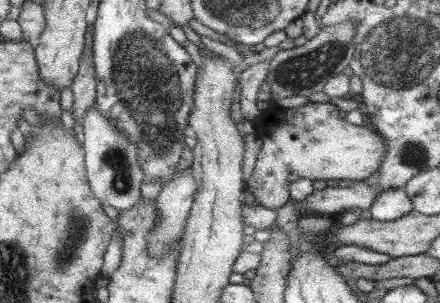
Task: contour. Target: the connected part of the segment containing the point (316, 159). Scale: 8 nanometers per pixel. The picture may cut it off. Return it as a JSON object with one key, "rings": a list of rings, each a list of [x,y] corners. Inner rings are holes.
{"rings":[[[310,101],[303,106],[287,109],[270,104],[256,121],[256,134],[263,145],[251,176],[244,182],[242,203],[278,210],[291,200],[289,185],[301,177],[315,181],[371,180],[387,154],[386,144],[376,131],[351,124],[340,114],[340,108],[331,102]]]}

